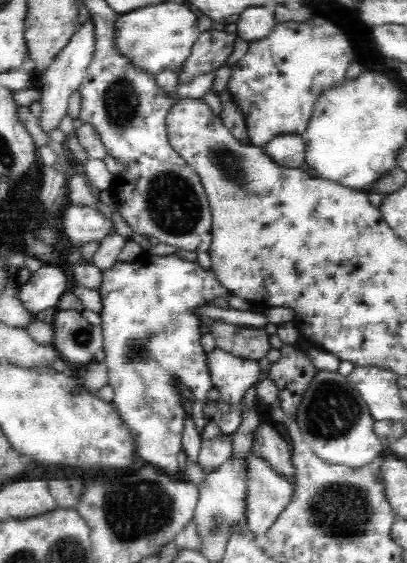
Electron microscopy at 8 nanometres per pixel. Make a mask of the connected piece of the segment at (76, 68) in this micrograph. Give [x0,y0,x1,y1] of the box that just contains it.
[38,20,95,134]

